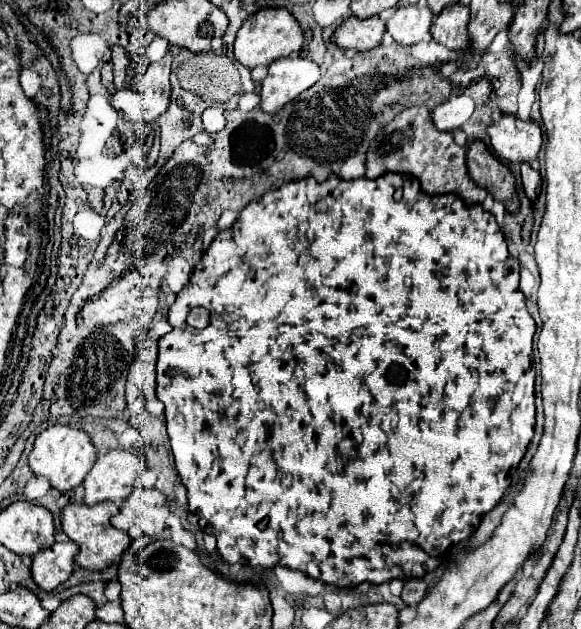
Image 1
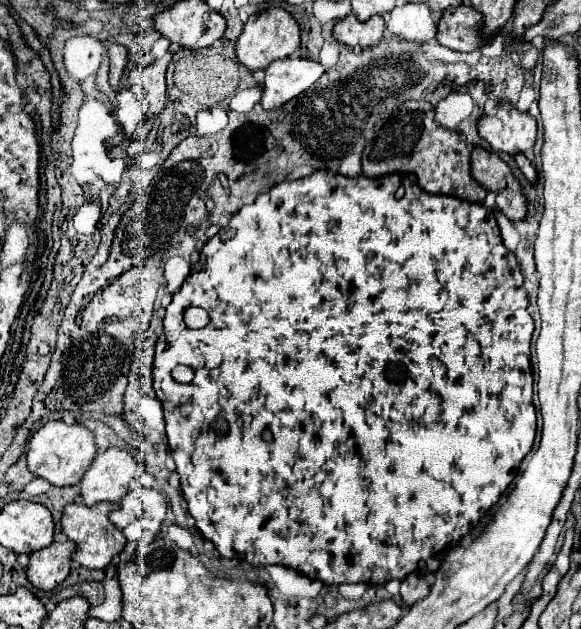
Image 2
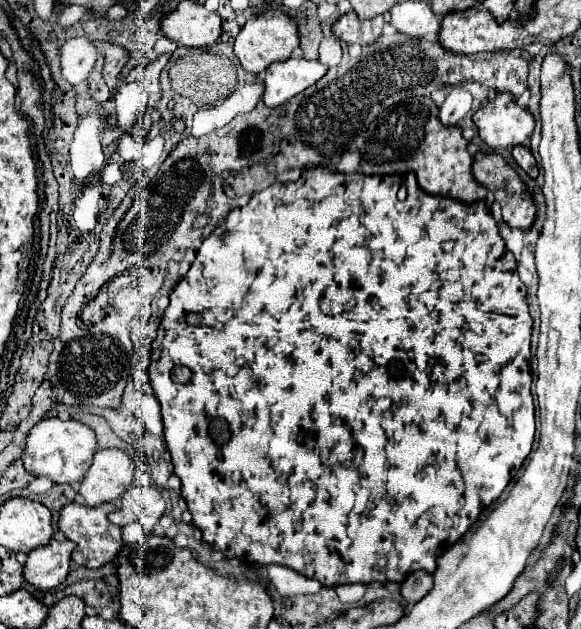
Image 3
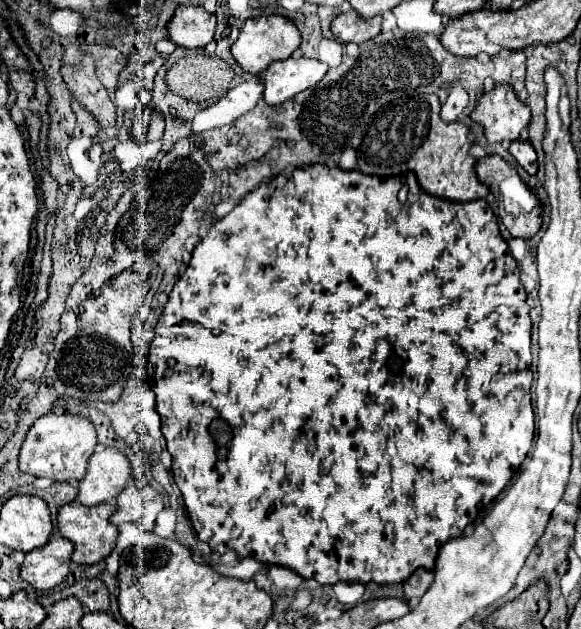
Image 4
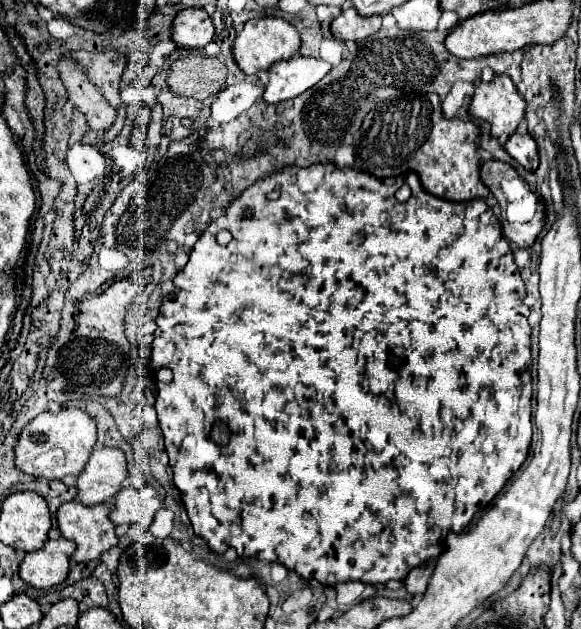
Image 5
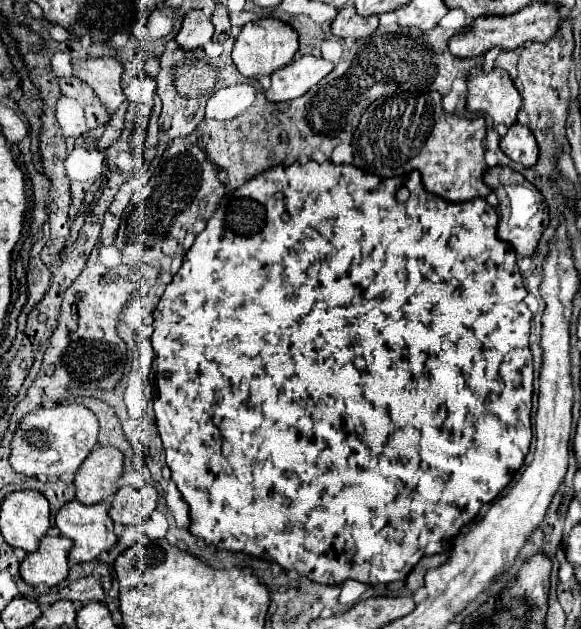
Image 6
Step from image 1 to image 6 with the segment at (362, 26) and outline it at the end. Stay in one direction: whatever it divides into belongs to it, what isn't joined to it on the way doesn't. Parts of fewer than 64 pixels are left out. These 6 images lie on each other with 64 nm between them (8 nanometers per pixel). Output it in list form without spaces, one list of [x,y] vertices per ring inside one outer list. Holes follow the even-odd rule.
[[[346,6],[338,10],[336,20],[332,22],[332,34],[338,38],[364,38],[370,36],[378,28],[378,16],[362,18],[356,14],[354,6]]]

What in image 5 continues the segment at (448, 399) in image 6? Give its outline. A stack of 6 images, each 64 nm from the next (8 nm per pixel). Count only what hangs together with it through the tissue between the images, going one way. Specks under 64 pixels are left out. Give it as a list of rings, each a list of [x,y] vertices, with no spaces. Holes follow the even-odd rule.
[[[310,164],[306,168],[298,166],[288,166],[282,168],[280,172],[274,172],[270,176],[264,176],[256,180],[252,186],[248,186],[238,198],[234,198],[224,214],[216,220],[210,222],[210,226],[202,232],[198,242],[194,244],[190,252],[188,264],[176,274],[174,278],[174,290],[164,296],[160,314],[156,316],[156,332],[154,332],[154,343],[152,343],[152,354],[150,357],[150,370],[158,372],[160,368],[170,368],[174,372],[174,378],[170,384],[156,382],[155,409],[158,412],[158,422],[160,430],[164,436],[164,446],[170,458],[170,468],[174,470],[174,484],[182,494],[184,508],[188,512],[190,524],[194,528],[194,534],[204,538],[210,550],[222,554],[228,548],[234,548],[238,556],[256,556],[258,560],[266,562],[280,562],[288,570],[294,570],[298,576],[304,580],[318,580],[322,586],[334,586],[338,582],[348,582],[348,580],[358,580],[364,584],[378,584],[378,582],[388,582],[388,580],[404,580],[408,572],[420,564],[424,564],[430,558],[438,558],[444,550],[444,540],[448,532],[462,532],[474,514],[480,510],[480,506],[486,506],[510,480],[510,476],[522,466],[522,462],[528,456],[530,440],[532,440],[532,422],[530,422],[530,398],[532,398],[532,378],[530,378],[530,326],[528,326],[528,314],[530,308],[524,304],[526,298],[526,288],[520,278],[520,270],[514,262],[512,248],[508,240],[504,240],[500,232],[500,222],[494,216],[492,208],[484,200],[468,200],[464,204],[440,200],[438,196],[428,194],[416,172],[410,172],[410,186],[412,186],[412,196],[408,202],[400,204],[394,198],[396,184],[394,180],[378,180],[371,174],[360,172],[356,168],[340,168],[336,164]],[[220,230],[228,230],[232,234],[232,242],[226,246],[220,246],[216,242],[216,234]]]

